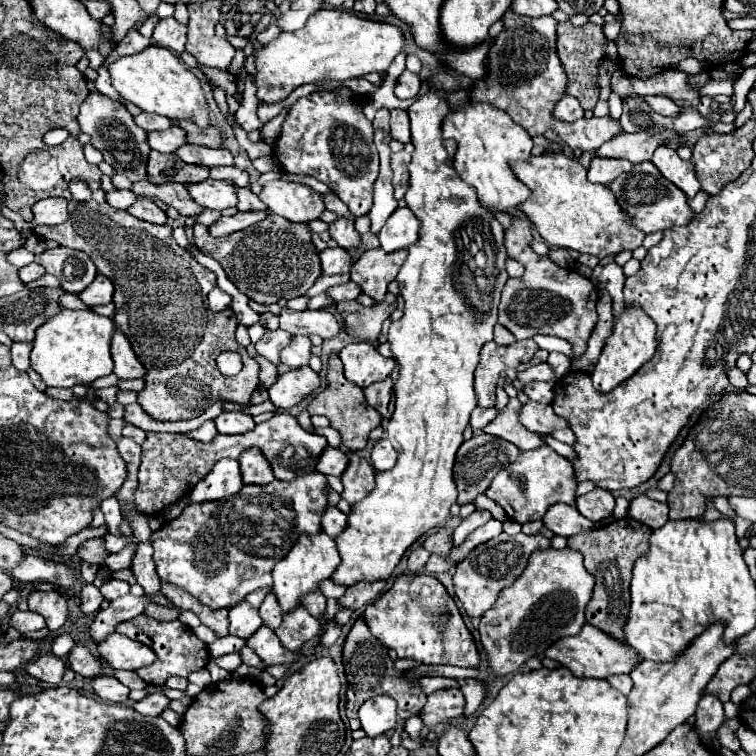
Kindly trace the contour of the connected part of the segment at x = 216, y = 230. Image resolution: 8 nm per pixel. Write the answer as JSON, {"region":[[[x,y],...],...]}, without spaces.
{"region":[[[247,211],[247,213],[237,213],[233,217],[221,217],[217,223],[213,223],[209,227],[209,231],[215,235],[215,237],[221,237],[221,235],[229,235],[229,233],[235,233],[235,231],[241,231],[261,219],[265,219],[269,213],[267,211]]]}

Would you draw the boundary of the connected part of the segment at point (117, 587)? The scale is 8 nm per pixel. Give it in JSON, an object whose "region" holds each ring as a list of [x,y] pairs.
{"region":[[[111,579],[111,581],[103,583],[99,591],[101,591],[101,595],[103,595],[105,601],[113,601],[115,597],[121,597],[121,595],[127,595],[127,593],[129,593],[129,583]]]}

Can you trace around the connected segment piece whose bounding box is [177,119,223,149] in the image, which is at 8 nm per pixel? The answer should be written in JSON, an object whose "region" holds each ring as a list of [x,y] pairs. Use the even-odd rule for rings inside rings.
{"region":[[[183,119],[177,121],[177,127],[181,127],[185,131],[187,143],[191,145],[203,145],[203,147],[221,147],[223,135],[217,127],[197,127],[191,119]]]}

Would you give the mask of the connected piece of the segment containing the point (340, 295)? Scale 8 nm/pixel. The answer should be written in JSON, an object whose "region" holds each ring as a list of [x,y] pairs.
{"region":[[[349,281],[349,283],[343,283],[343,285],[327,289],[327,295],[333,297],[335,303],[339,303],[339,301],[351,301],[351,299],[357,299],[361,295],[361,289],[357,289],[357,287],[359,287],[357,283]]]}

